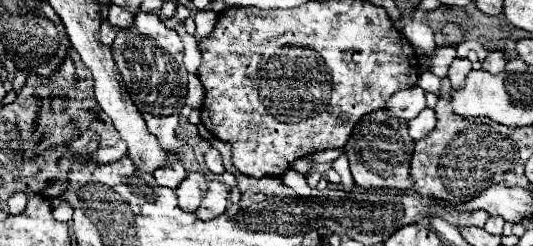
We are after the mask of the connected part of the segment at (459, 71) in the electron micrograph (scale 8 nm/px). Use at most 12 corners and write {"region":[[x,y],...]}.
{"region":[[455,59],[447,77],[451,89],[461,89],[463,79],[471,71],[469,59]]}

